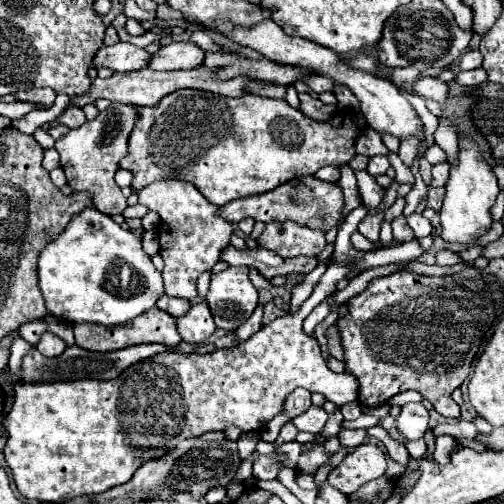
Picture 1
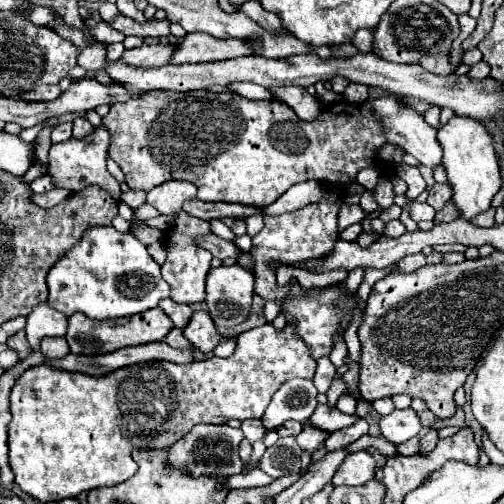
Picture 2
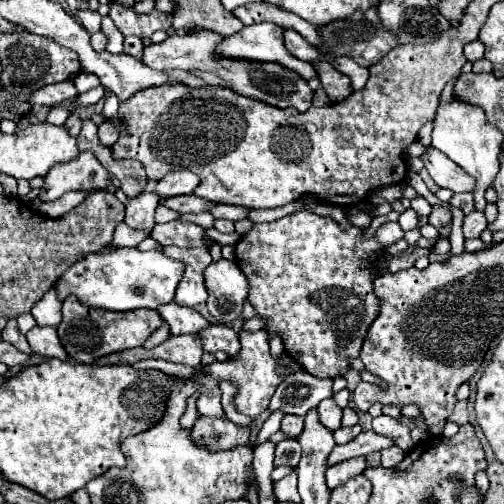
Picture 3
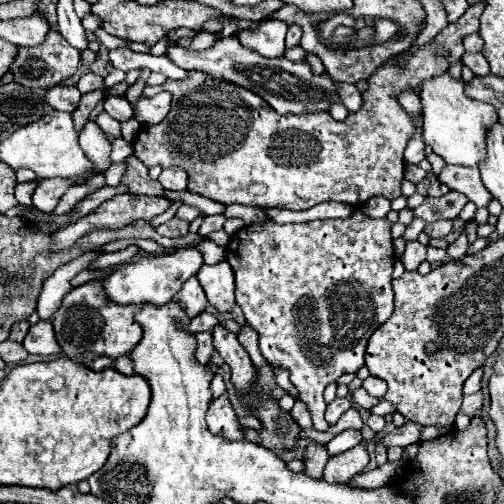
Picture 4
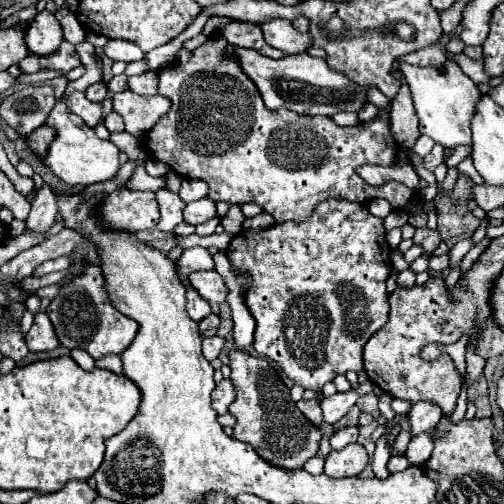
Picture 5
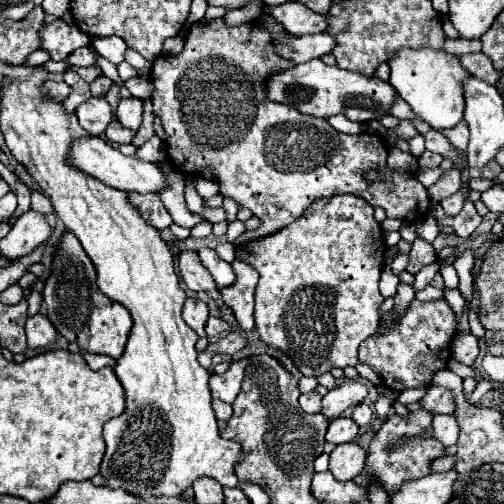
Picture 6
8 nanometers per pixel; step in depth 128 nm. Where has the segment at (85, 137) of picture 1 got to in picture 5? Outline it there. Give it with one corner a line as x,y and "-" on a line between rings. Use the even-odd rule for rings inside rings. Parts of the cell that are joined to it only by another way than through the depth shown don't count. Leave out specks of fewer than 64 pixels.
44,184
36,192
30,216
26,220
26,228
36,230
36,232
46,232
54,224
56,214
58,214
56,200
58,200
58,192
50,184

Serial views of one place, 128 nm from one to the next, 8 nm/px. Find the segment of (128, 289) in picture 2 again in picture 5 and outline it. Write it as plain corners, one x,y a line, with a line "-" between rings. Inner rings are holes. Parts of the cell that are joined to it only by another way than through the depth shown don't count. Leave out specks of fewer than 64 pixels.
188,248
176,262
176,274
182,280
186,280
186,276
190,276
196,270
212,270
212,268
214,260
206,248

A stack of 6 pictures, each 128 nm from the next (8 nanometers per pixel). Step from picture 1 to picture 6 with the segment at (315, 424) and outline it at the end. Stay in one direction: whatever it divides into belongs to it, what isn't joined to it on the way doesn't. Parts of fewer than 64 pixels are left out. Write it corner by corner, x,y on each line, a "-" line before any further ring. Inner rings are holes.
344,382
344,384
338,384
334,390
330,390
322,398
322,412
324,412
324,416
328,420
336,420
348,408
356,406
358,402
362,402
366,394
368,394
368,386
364,386
360,382

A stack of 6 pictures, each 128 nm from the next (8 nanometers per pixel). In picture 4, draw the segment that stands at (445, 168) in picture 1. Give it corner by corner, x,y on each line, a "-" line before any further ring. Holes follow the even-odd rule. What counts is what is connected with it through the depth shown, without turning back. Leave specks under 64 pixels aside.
438,220
438,222
432,222
424,228
424,232
430,238
444,238
450,230
452,230
452,220

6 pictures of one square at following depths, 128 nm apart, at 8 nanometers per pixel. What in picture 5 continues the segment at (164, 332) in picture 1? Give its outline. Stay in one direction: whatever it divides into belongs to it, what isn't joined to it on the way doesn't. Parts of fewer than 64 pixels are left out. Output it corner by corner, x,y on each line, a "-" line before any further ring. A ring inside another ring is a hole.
88,266
82,276
66,282
60,294
50,302
46,314
52,320
62,346
68,350
86,350
96,360
108,354
122,354
138,334
138,324
114,308
106,290
104,274
98,266

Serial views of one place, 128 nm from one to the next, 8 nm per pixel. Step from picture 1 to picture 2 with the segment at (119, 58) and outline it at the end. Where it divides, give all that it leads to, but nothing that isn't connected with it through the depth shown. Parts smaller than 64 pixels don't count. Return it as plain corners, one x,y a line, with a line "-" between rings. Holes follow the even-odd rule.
168,44
168,46
140,46
140,48
130,48
130,50
124,50
122,54
122,60
130,66
136,66
136,68
160,68
164,64
168,64
170,56
174,52
174,46

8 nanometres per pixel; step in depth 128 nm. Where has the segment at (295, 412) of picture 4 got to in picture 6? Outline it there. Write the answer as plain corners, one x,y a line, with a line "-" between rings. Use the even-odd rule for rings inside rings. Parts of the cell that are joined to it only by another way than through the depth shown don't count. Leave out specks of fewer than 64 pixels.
308,392
308,394
300,396
300,406
308,414
318,414
320,412
320,400
322,398
316,392

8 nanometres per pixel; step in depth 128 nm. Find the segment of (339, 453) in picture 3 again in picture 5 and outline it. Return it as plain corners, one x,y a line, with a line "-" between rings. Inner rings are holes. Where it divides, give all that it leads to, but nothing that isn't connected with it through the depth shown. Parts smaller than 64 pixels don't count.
414,404
410,410
410,434
418,436
434,430
440,418
442,412
434,404

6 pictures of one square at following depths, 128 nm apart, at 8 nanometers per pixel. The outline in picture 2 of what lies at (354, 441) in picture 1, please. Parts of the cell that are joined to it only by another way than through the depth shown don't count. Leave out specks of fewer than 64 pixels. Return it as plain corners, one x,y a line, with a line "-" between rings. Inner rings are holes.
358,420
356,424
352,424
350,428
342,428
342,430
336,430
328,436
328,440
324,442
324,446
328,448
328,452
334,452
334,450
340,450
344,446
348,446
350,442
358,440
360,436
368,434
368,422
366,420

